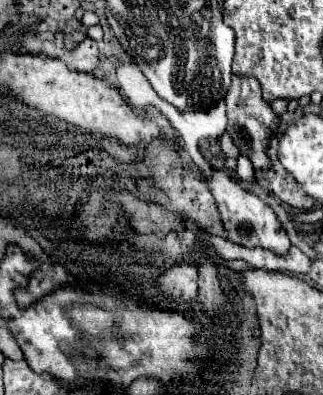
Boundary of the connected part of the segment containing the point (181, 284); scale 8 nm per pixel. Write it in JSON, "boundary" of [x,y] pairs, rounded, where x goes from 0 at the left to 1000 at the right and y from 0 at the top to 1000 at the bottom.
{"boundary":[[[554,661],[498,701],[492,732],[548,762],[598,762],[610,752],[610,671],[598,661]]]}

